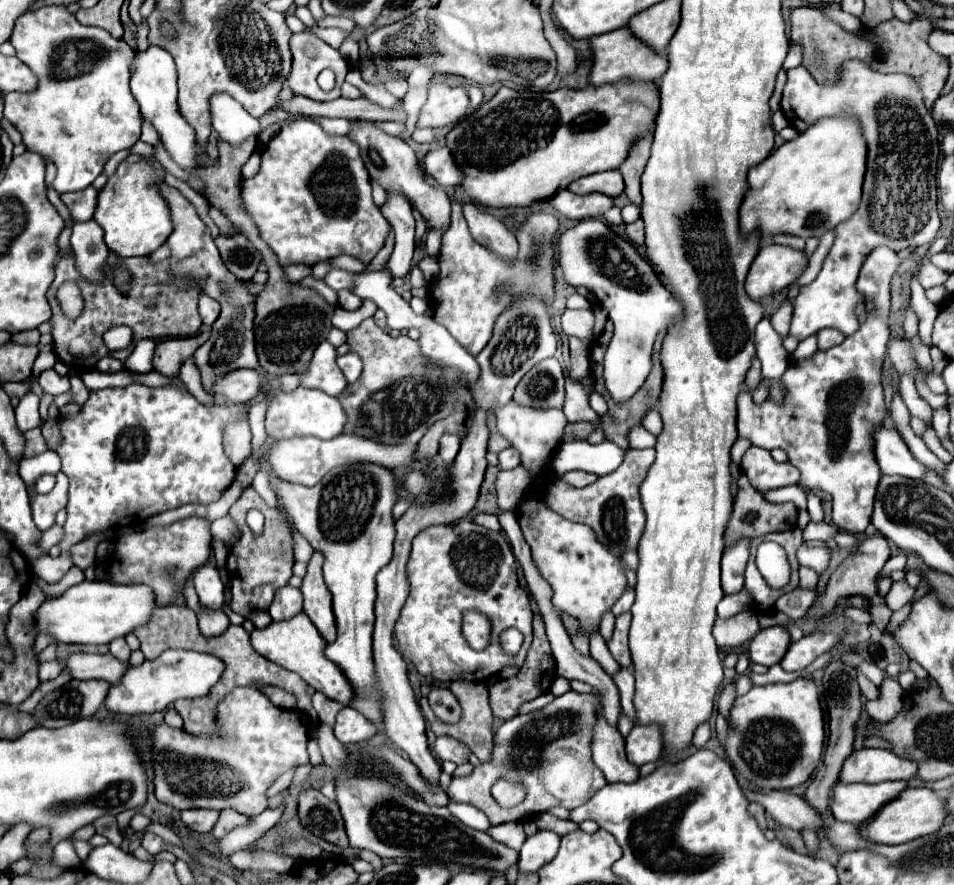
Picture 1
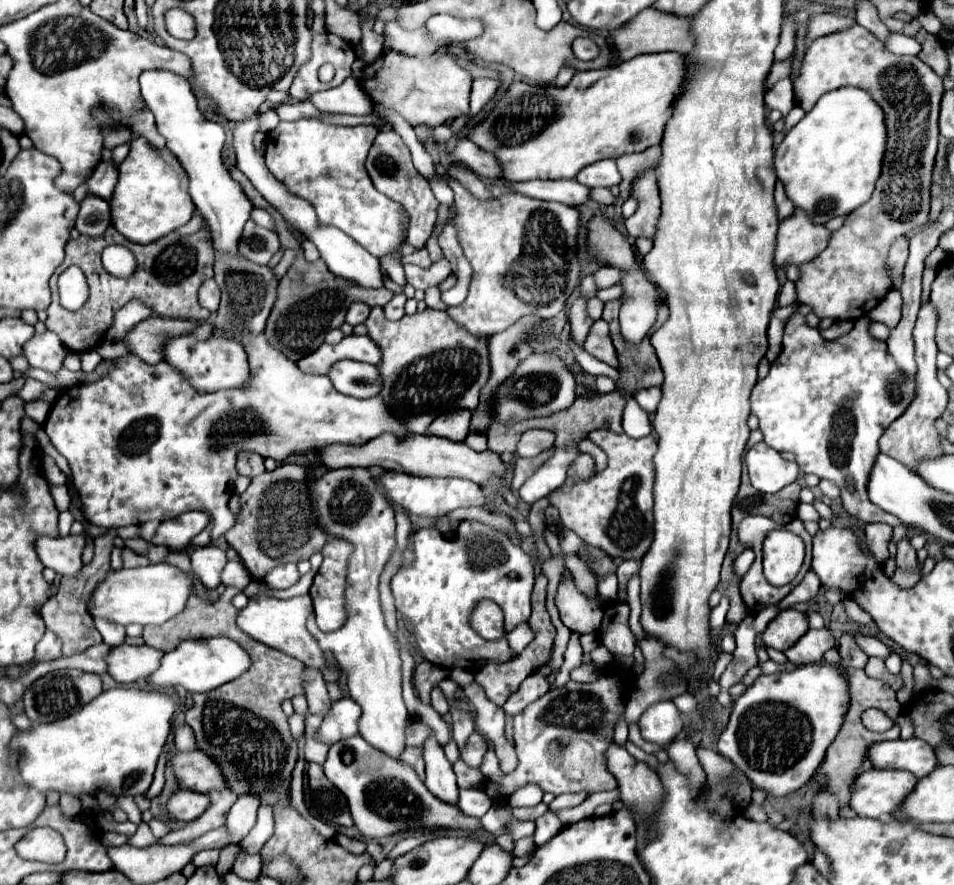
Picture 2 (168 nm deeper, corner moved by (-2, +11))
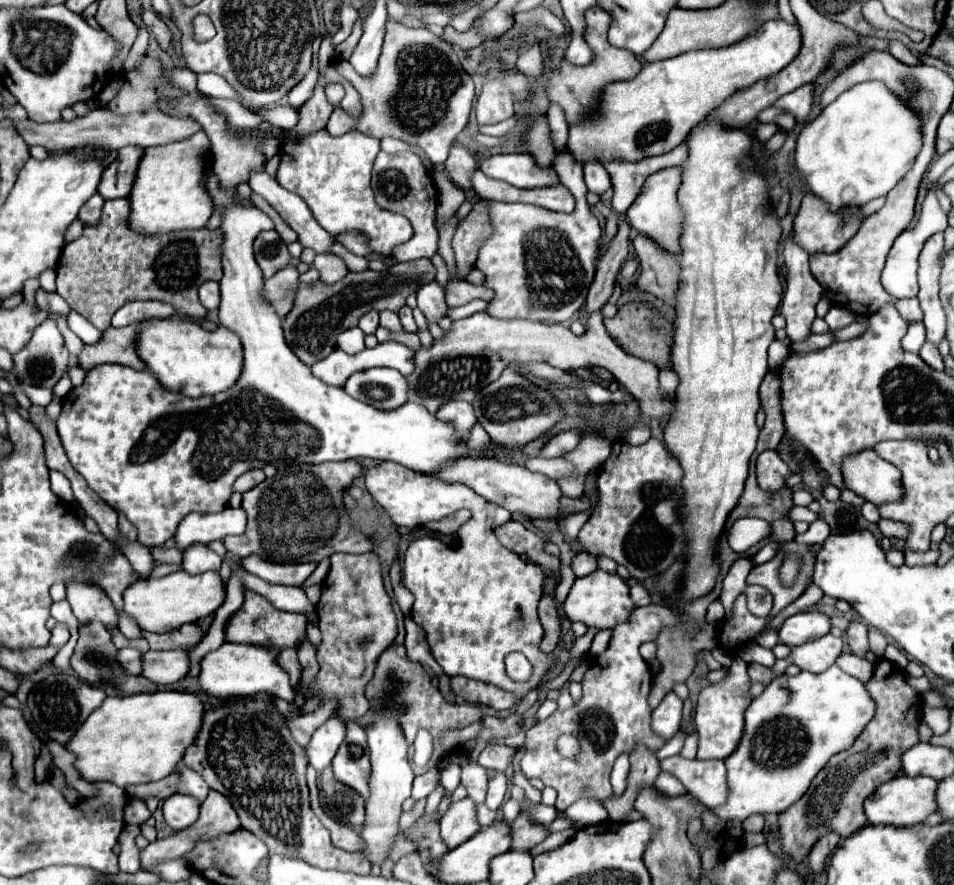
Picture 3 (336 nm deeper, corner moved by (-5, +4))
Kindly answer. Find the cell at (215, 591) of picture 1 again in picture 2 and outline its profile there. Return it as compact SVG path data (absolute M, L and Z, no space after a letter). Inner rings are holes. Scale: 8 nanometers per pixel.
M215 544L201 546L191 552L191 566L199 574L205 588L209 590L215 590L221 584L221 572L225 564L227 564L227 556Z

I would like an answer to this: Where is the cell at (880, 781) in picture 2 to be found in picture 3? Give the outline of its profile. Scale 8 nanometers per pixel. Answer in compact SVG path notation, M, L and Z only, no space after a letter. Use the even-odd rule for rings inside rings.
M898 775L892 781L880 785L874 795L870 795L864 803L866 815L870 823L882 823L882 825L918 825L922 823L928 815L936 813L938 803L936 803L936 787L938 781L930 777L908 777L908 775Z

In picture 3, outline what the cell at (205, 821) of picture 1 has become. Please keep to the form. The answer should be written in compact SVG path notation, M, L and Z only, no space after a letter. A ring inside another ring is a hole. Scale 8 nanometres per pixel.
M182 793L168 797L162 805L164 819L174 831L182 831L182 829L190 827L190 823L194 823L194 819L198 819L198 809L200 809L200 803L194 797L182 795Z

